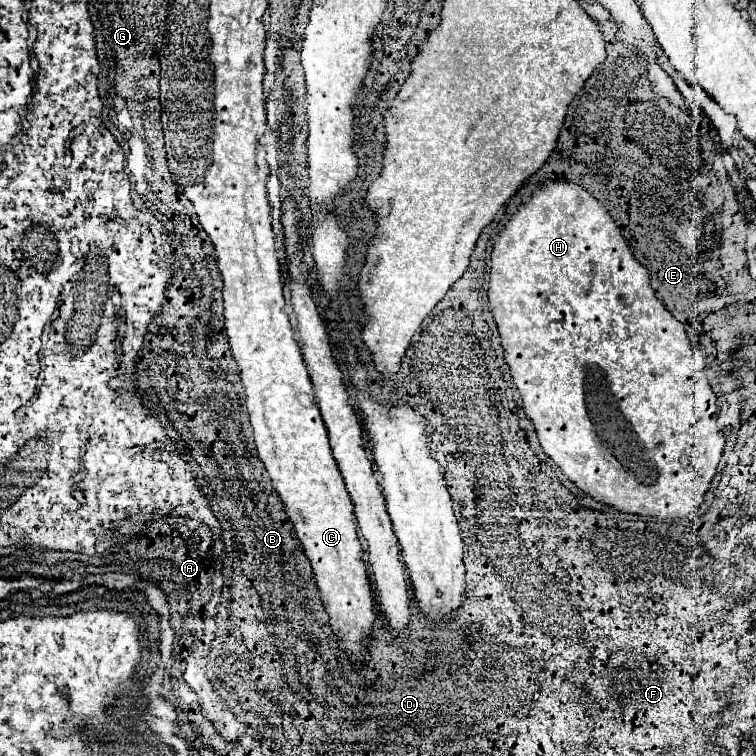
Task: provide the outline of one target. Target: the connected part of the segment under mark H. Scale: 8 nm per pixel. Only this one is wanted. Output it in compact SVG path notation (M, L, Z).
M546 182L544 186L540 186L530 202L526 202L510 218L494 244L488 300L500 330L500 344L506 352L506 362L512 368L514 382L522 394L522 408L534 422L540 446L556 462L556 466L562 468L564 476L598 502L614 506L616 510L660 520L690 518L694 514L694 508L704 502L704 494L716 474L716 466L724 450L724 438L720 436L720 430L716 426L714 392L710 390L710 384L706 380L702 356L694 354L684 326L656 298L650 286L650 272L634 258L628 242L610 218L608 210L600 206L600 202L590 192L576 184Z

